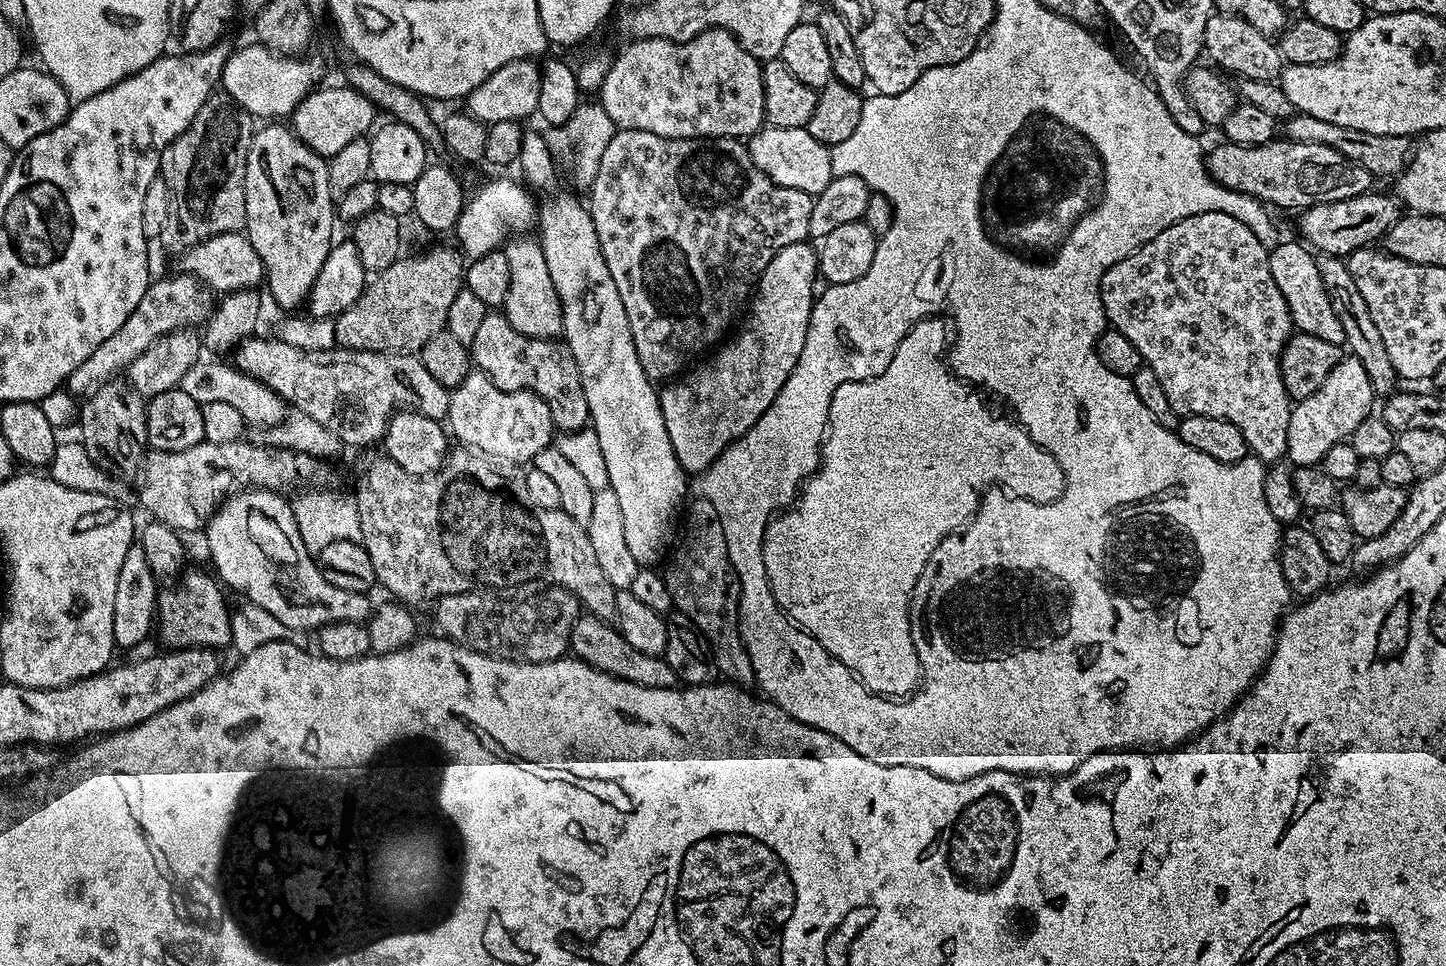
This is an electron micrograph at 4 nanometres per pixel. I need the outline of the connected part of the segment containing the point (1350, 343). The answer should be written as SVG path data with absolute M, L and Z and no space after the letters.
M1321 255L1316 265L1322 274L1322 282L1326 286L1330 306L1334 306L1334 314L1338 314L1338 322L1342 322L1347 351L1356 356L1362 362L1362 366L1366 366L1366 374L1370 374L1373 393L1380 398L1391 396L1397 391L1398 377L1390 362L1390 354L1386 354L1382 334L1378 334L1378 326L1374 326L1374 318L1370 318L1370 310L1366 310L1366 301L1358 291L1358 286L1354 286L1354 278L1350 274L1347 263L1339 256Z

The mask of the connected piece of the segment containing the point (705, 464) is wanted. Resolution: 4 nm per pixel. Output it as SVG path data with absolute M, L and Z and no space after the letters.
M801 242L778 250L778 254L770 258L766 270L756 281L754 295L747 305L748 317L745 318L740 333L729 344L721 343L711 353L713 356L697 372L692 372L689 376L681 375L665 383L665 388L659 389L660 409L666 422L666 434L670 434L670 446L674 446L674 454L685 473L704 472L736 439L745 436L772 405L786 378L790 378L806 342L814 293L817 291L818 252L810 245L811 243Z

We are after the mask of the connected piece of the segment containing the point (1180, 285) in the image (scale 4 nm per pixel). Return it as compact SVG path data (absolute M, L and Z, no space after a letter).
M1203 212L1194 214L1158 234L1150 242L1146 242L1134 254L1130 254L1122 262L1110 266L1100 279L1100 297L1107 323L1117 328L1138 350L1141 361L1158 374L1158 382L1162 382L1162 390L1166 390L1166 398L1170 398L1170 406L1174 406L1177 417L1209 416L1234 422L1238 430L1242 430L1242 438L1246 438L1248 451L1253 456L1265 462L1280 462L1285 459L1288 450L1288 431L1290 430L1290 414L1293 401L1288 399L1288 391L1282 382L1280 373L1280 352L1284 343L1293 335L1294 325L1292 315L1286 306L1286 298L1282 298L1282 290L1274 282L1274 274L1270 274L1268 261L1269 249L1258 242L1256 235L1238 218L1221 212Z

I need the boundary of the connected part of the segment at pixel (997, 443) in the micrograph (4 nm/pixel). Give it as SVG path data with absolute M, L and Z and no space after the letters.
M943 319L919 320L908 331L908 336L902 338L902 342L896 347L894 358L890 358L890 366L886 366L882 374L873 376L871 380L848 380L842 386L838 386L838 390L834 390L828 407L828 426L824 442L820 446L819 467L804 481L794 503L769 520L768 529L764 531L766 574L780 609L790 617L792 623L799 624L805 632L809 632L831 656L838 658L842 666L849 668L871 692L889 698L907 697L915 692L921 683L922 673L918 654L914 650L908 617L912 591L930 554L934 554L934 550L946 537L965 527L968 521L975 517L982 490L989 486L1006 486L1009 493L1025 500L1032 500L1035 504L1054 502L1064 492L1064 471L1062 466L1058 466L1056 459L1042 446L1034 443L1015 419L1007 420L1006 417L999 416L990 405L984 404L985 397L974 390L973 385L954 375L945 360L950 332L946 324L944 329L944 324L940 320Z

